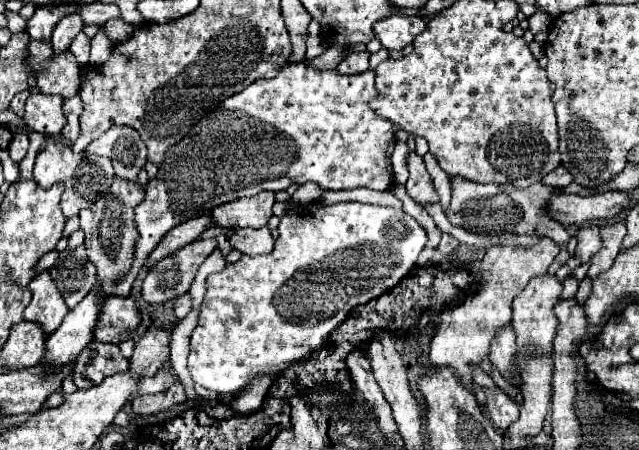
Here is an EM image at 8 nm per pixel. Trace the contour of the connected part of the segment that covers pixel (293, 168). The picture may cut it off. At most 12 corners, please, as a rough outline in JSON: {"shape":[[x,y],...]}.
{"shape":[[375,72],[255,80],[173,144],[119,282],[47,336],[63,368],[181,222],[261,190],[389,190]]}

